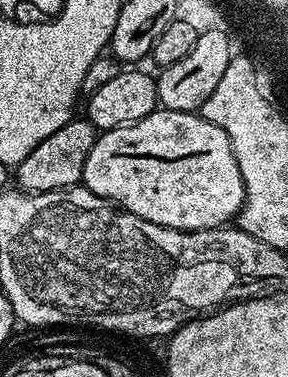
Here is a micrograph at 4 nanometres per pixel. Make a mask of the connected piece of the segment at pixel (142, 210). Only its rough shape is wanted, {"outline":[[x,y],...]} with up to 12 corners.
{"outline":[[157,108],[105,130],[83,186],[150,224],[227,226],[222,128]]}

